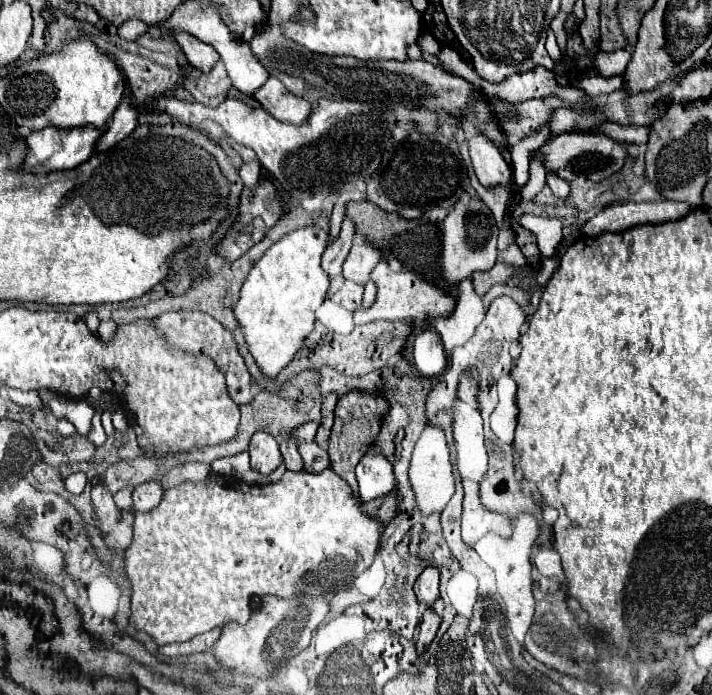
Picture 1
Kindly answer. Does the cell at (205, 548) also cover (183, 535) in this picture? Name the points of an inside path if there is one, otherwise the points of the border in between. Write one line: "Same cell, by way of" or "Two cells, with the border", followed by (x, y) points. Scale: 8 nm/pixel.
Same cell, by way of (192, 543)

